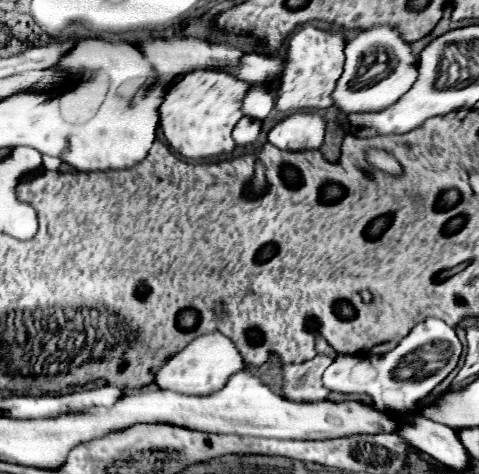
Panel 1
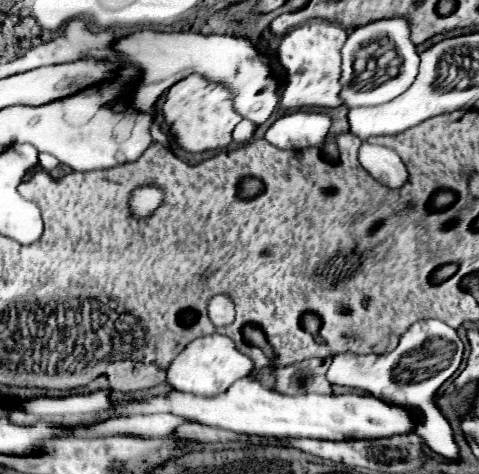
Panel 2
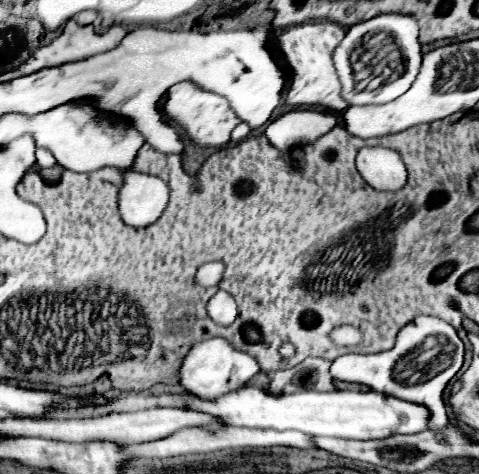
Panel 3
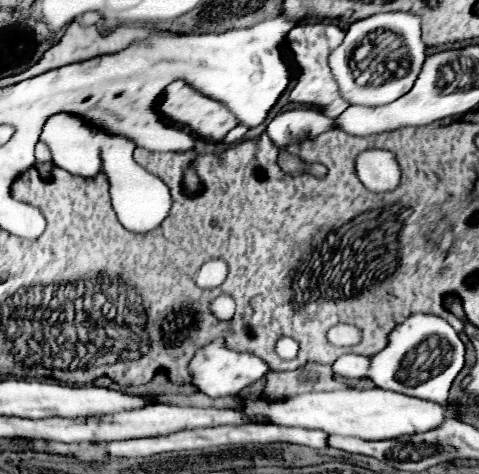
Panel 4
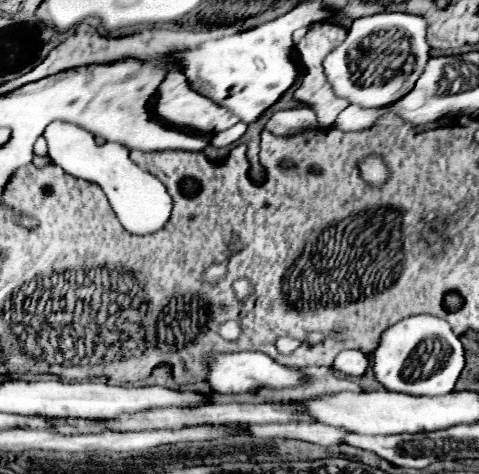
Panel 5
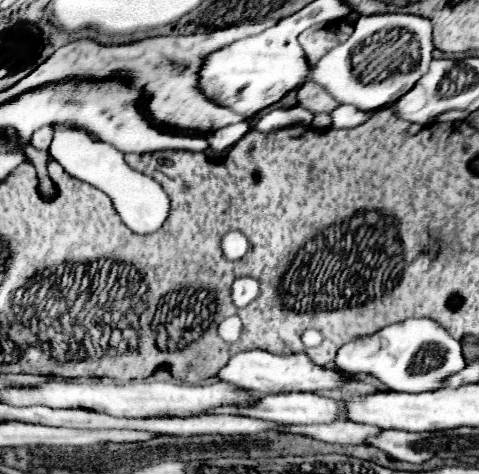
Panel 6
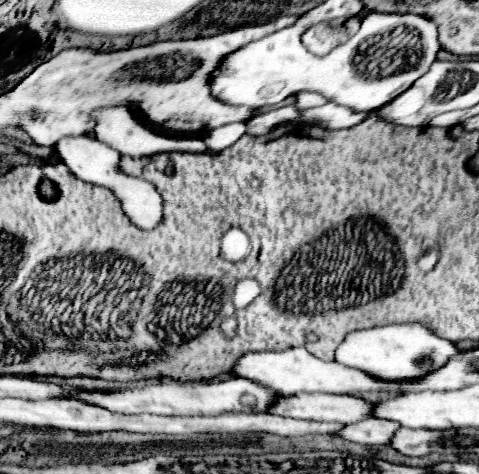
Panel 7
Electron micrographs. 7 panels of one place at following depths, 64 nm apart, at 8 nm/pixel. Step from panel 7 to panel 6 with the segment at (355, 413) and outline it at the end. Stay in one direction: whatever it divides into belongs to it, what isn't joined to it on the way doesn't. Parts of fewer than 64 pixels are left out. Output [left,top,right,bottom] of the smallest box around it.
[210,392,348,424]

